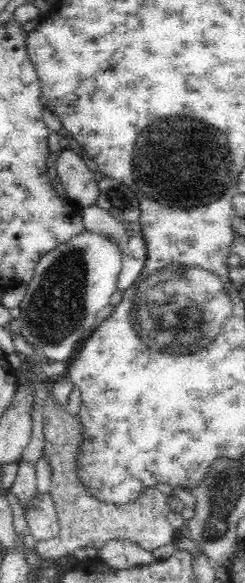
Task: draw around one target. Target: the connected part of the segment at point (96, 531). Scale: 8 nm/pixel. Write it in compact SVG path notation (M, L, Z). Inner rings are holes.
M51 386L43 405L43 432L45 445L43 455L52 468L52 484L49 495L53 500L59 520L59 535L46 542L36 543L34 552L44 563L60 562L66 556L72 556L79 548L94 548L97 551L113 540L136 543L144 550L154 551L173 544L179 532L172 528L166 516L171 511L167 497L156 487L148 487L142 495L129 504L105 503L91 495L86 485L79 479L78 453L85 439L84 426L65 407L59 407L51 398Z

